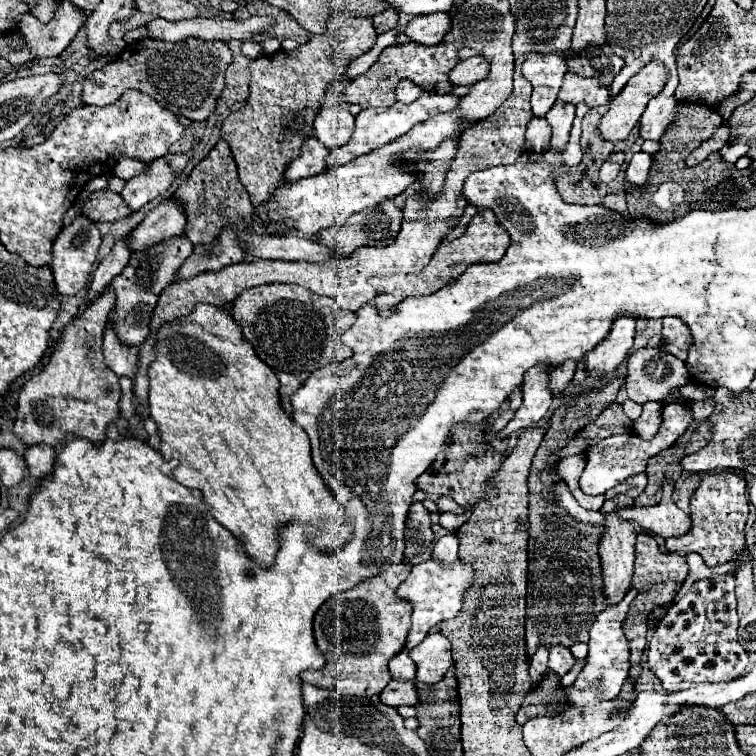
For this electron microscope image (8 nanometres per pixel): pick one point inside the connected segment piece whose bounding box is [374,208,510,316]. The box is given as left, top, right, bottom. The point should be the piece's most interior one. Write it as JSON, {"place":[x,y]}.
{"place":[484,240]}

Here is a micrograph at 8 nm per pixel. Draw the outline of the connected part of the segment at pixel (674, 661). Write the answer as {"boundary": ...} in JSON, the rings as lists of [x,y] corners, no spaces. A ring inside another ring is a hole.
{"boundary":[[[714,574],[694,582],[690,592],[660,620],[648,642],[648,668],[656,674],[664,690],[680,692],[698,682],[720,682],[744,676],[748,670],[748,652],[738,644],[736,614],[736,576]]]}

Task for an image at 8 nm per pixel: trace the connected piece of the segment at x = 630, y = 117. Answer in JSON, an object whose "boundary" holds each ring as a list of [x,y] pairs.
{"boundary":[[[650,62],[632,76],[620,94],[610,98],[610,108],[600,118],[600,136],[610,142],[626,140],[630,130],[638,124],[648,100],[664,88],[666,74],[660,62]]]}

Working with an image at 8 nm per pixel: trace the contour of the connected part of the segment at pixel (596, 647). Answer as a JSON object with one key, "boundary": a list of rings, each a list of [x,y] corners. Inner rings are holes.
{"boundary":[[[630,590],[620,604],[614,604],[608,610],[600,612],[600,616],[596,616],[592,630],[590,630],[588,662],[586,662],[584,670],[580,672],[580,676],[576,678],[576,682],[568,690],[568,702],[570,704],[592,706],[592,704],[598,704],[604,700],[612,700],[620,692],[622,682],[626,678],[626,672],[630,668],[630,664],[628,664],[630,648],[628,648],[628,642],[624,638],[624,632],[622,632],[622,622],[624,622],[624,616],[626,616],[628,606],[634,600],[634,596],[636,596],[636,590]]]}

